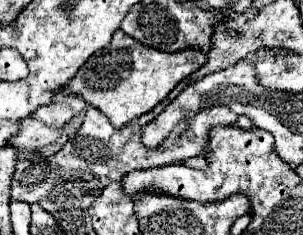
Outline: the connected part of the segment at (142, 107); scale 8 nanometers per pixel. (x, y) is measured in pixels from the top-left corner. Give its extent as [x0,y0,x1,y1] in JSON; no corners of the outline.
[68,30,206,128]

